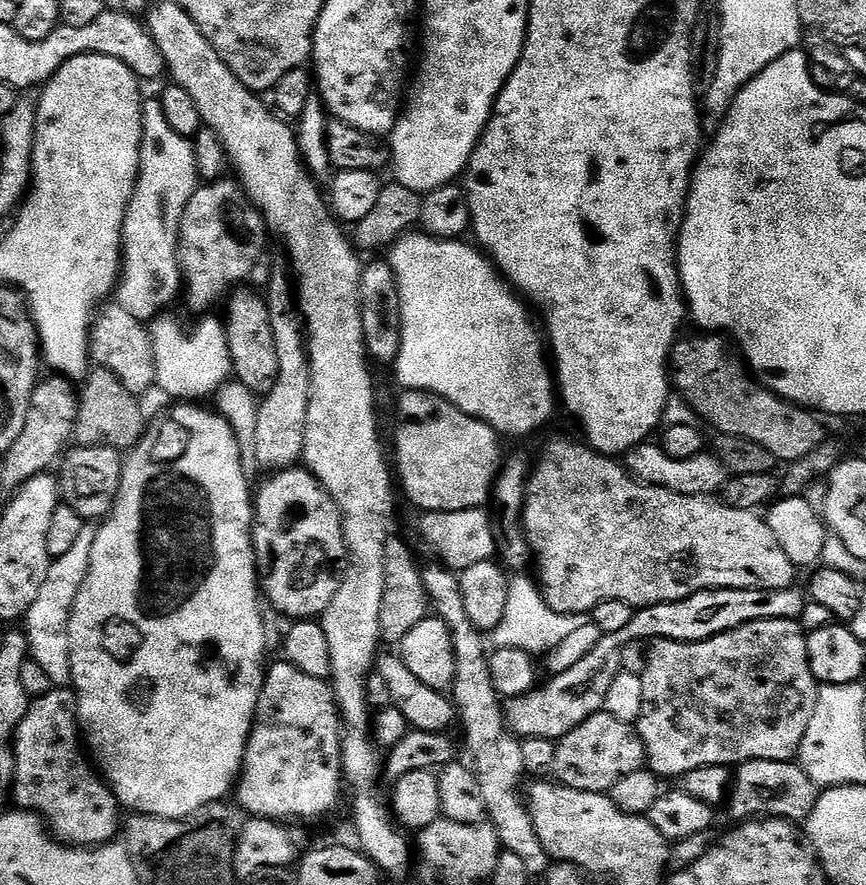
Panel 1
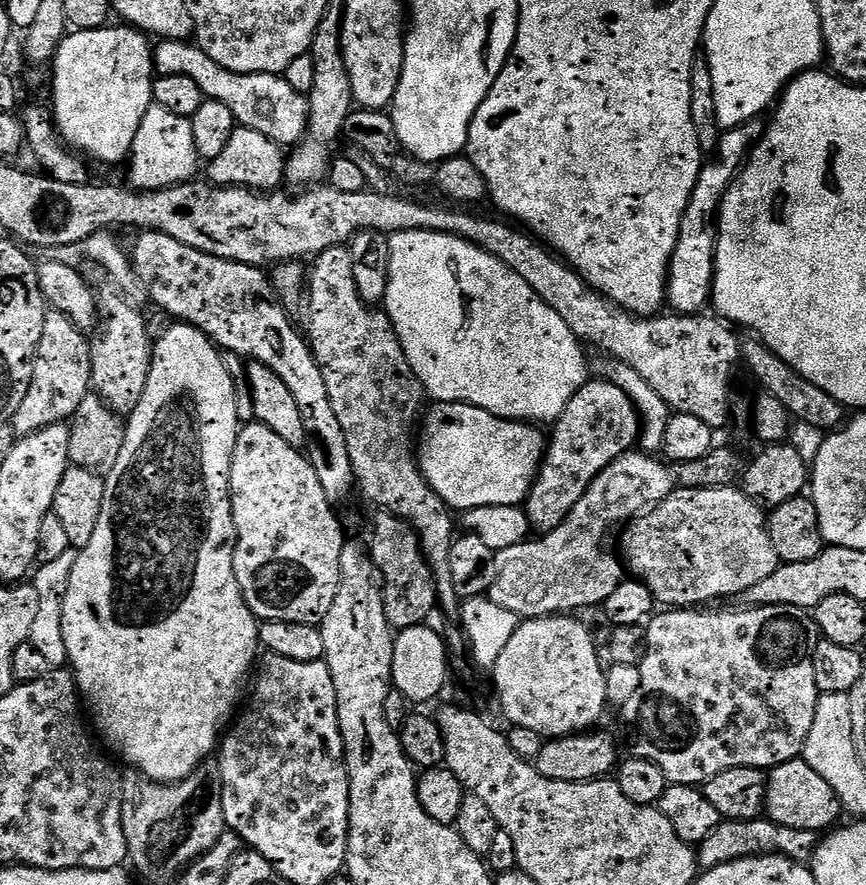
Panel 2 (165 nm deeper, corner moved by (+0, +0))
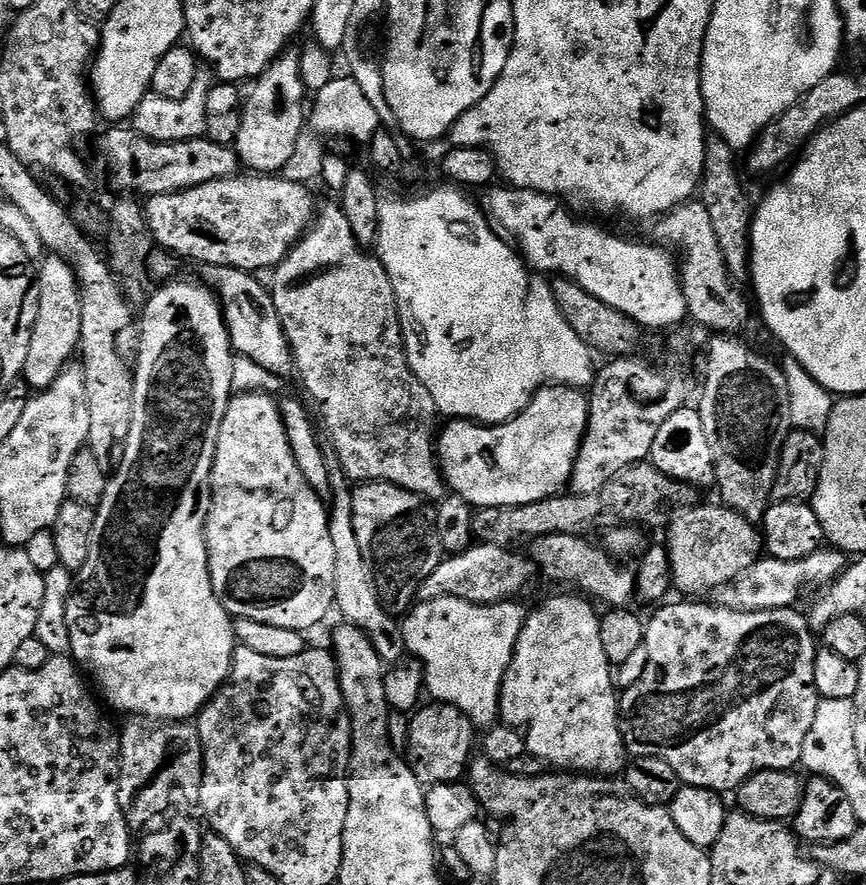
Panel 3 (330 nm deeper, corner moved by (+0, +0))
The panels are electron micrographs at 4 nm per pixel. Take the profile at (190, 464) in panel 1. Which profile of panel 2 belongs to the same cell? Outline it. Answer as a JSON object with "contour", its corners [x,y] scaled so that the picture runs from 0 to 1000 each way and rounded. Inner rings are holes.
{"contour":[[[199,364],[185,381],[179,381],[169,441],[164,441],[164,451],[147,471],[141,513],[136,513],[132,531],[122,534],[118,581],[113,581],[113,594],[104,607],[104,617],[88,624],[85,644],[81,644],[81,658],[76,662],[72,680],[72,721],[76,721],[79,750],[83,763],[88,765],[88,776],[92,779],[109,823],[111,817],[110,826],[113,832],[115,826],[114,835],[120,835],[148,866],[174,881],[181,881],[184,886],[204,886],[237,862],[244,855],[240,854],[244,850],[246,853],[251,849],[252,837],[264,821],[278,794],[277,776],[281,775],[286,758],[289,764],[297,749],[296,732],[298,737],[301,731],[300,705],[289,685],[284,685],[277,670],[275,653],[270,651],[273,595],[268,580],[268,550],[263,537],[268,530],[270,504],[279,478],[275,472],[273,456],[275,434],[268,431],[268,425],[254,402],[259,403],[255,394],[240,383],[239,377],[231,375],[222,366]]]}

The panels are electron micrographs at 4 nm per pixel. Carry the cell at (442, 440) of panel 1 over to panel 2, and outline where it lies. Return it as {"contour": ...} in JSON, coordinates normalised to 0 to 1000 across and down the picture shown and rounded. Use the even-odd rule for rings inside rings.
{"contour":[[[505,455],[502,460],[487,475],[487,487],[483,493],[483,519],[492,545],[497,545],[501,555],[517,568],[518,575],[604,571],[619,534],[628,523],[629,489],[624,489],[618,478],[582,475],[542,456]]]}

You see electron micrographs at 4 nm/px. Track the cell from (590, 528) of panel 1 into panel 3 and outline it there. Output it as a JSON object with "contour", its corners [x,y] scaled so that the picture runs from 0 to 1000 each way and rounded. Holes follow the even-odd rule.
{"contour":[[[835,568],[789,574],[769,593],[769,618],[776,635],[776,659],[790,669],[830,667],[861,649],[880,628],[880,601],[870,589]]]}

